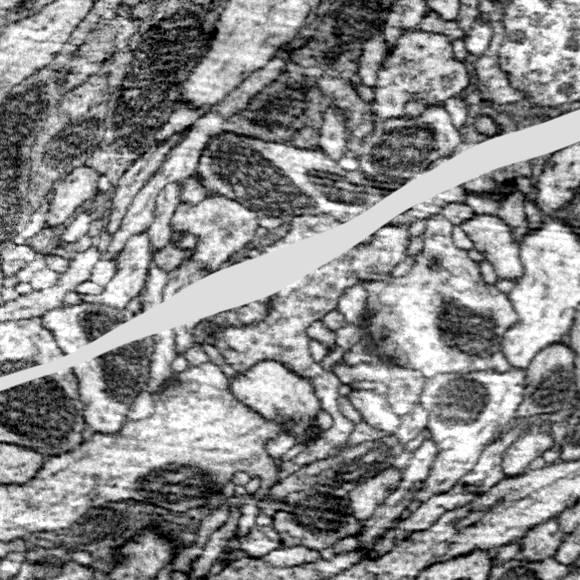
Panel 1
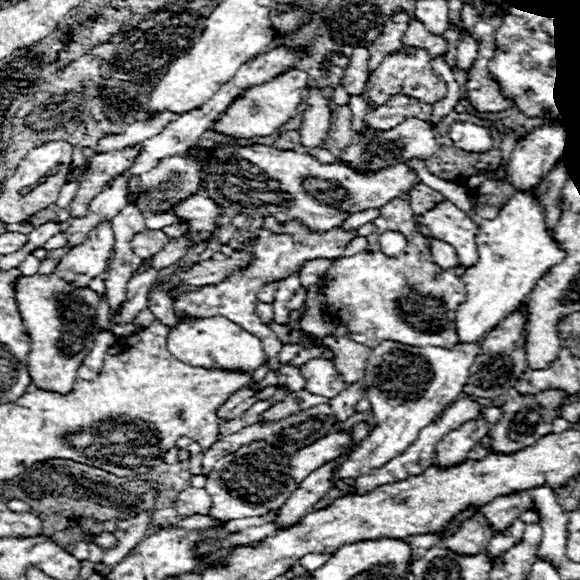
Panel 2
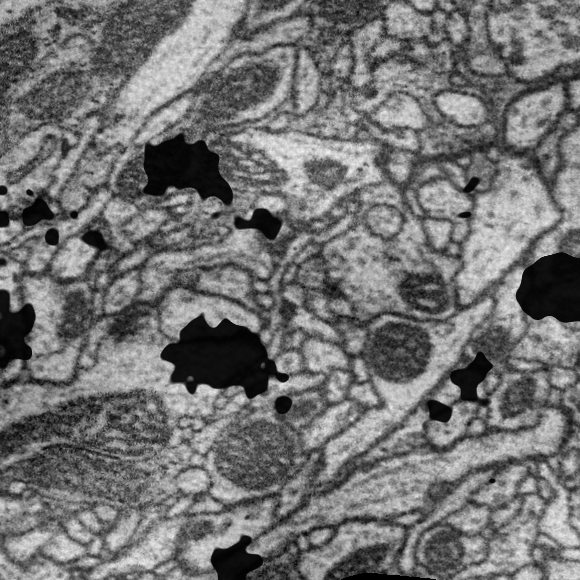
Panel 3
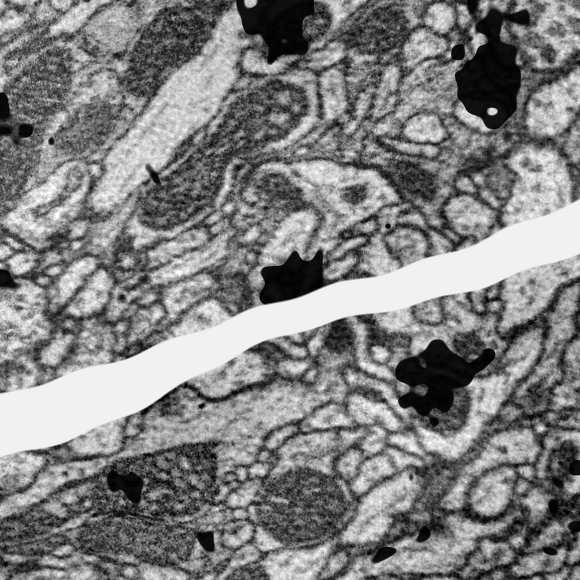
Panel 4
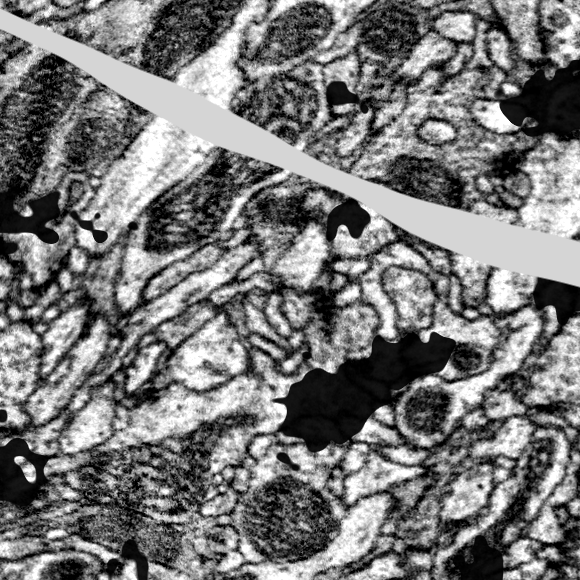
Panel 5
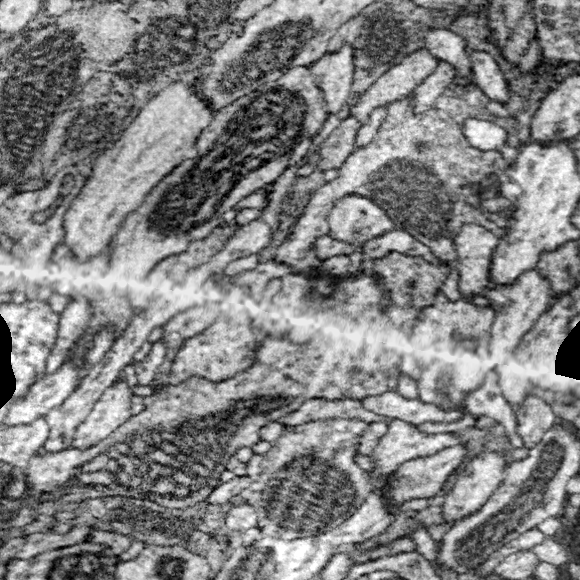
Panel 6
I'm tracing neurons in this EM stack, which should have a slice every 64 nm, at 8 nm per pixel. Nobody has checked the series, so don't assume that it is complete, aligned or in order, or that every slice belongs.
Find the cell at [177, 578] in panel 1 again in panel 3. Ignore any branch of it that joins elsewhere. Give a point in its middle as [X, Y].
[88, 518]

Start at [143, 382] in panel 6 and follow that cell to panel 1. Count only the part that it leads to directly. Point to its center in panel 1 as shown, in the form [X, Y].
[223, 228]

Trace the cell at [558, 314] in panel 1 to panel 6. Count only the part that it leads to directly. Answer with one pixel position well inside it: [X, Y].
[545, 186]

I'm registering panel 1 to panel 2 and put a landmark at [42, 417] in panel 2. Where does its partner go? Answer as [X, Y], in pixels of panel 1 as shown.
[98, 463]

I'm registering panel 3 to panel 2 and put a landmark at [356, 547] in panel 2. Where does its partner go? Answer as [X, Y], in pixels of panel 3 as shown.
[360, 522]

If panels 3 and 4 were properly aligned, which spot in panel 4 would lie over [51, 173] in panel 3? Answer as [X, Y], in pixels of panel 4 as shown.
[77, 208]

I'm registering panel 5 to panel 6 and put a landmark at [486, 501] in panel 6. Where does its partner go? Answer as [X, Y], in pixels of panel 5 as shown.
[468, 523]

